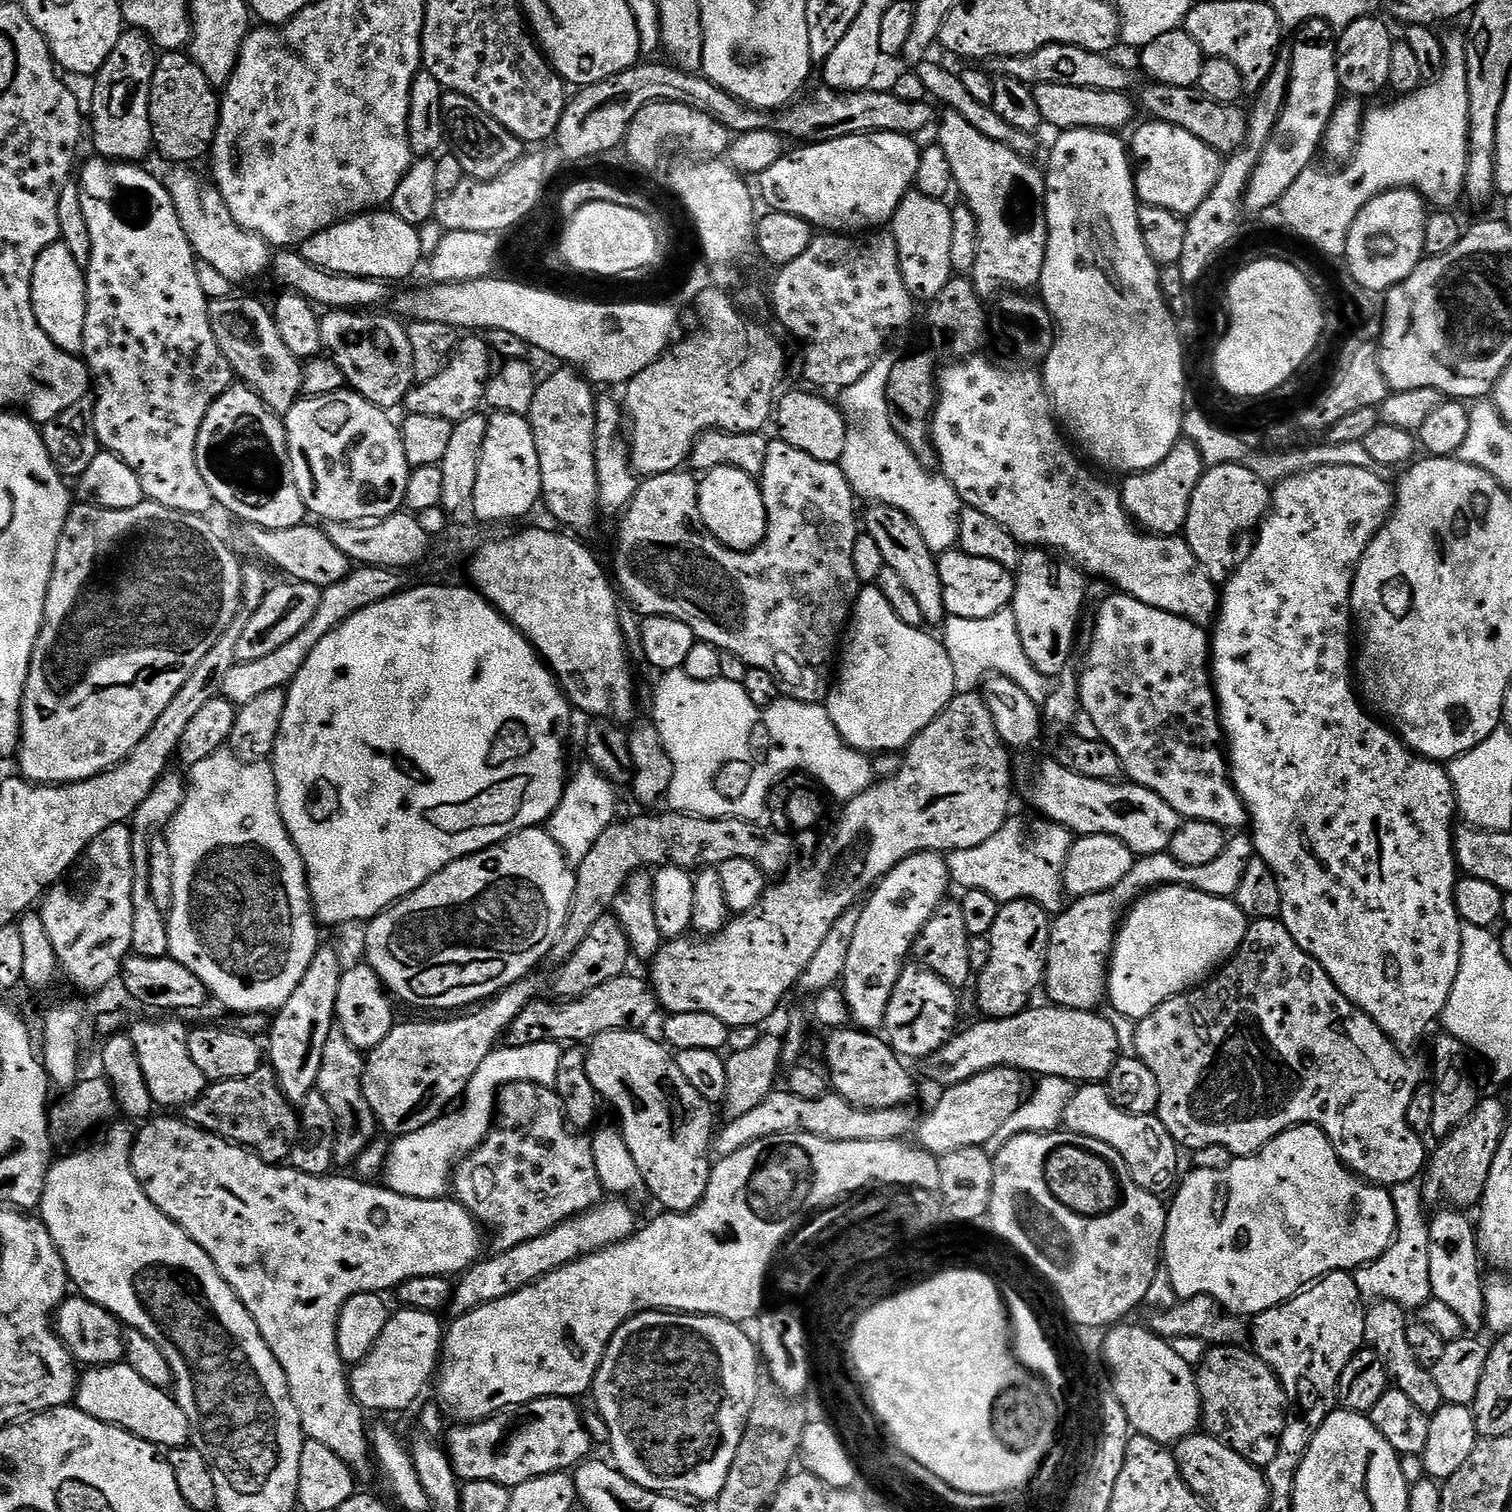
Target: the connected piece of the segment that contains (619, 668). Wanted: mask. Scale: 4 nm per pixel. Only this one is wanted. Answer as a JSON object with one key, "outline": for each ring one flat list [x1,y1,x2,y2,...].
{"outline":[[528,528,505,540,481,543,470,556,472,565,468,568,468,576,472,579,471,587,532,643,577,713,585,712,592,716,588,718,599,718,621,726,631,725,637,719,636,688,632,685,632,668,628,665,630,653,620,629,620,611,613,581,606,568,604,573,595,554,582,541,575,540,580,538,560,532]]}

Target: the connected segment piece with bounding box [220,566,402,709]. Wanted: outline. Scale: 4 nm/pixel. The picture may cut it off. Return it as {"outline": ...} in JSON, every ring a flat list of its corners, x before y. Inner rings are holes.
{"outline":[[353,567,352,571,346,574,346,578,342,578,342,582,334,582,334,586,323,589,322,602,318,602,318,610,314,613,314,618,310,618,309,624,301,632,294,634,290,642,278,646,278,650,266,654,266,658,254,658,254,662,235,664,226,674,226,678,222,678,220,695,239,709,246,706,246,702,266,694,269,690,287,689,298,674,298,670,306,666,306,658,314,654,314,646,318,646,318,642,322,642,326,634,342,626,346,618,358,614,358,610,366,610,366,606,374,606,374,602,382,602,386,598,395,596,402,588,400,576,401,573,394,568]]}

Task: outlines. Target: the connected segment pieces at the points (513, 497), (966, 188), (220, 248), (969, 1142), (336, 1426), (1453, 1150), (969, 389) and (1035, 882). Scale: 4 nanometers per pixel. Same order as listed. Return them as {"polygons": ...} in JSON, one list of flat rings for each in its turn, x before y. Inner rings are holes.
{"polygons":[[[496,410,488,416,486,438,482,442,482,454,478,462,478,482,474,482,474,494,470,512,480,520,516,520,524,516,535,504,541,503,542,470,538,466,538,446,534,446,532,425,527,416,519,416,511,410]],[[948,110,939,117,938,142,942,150,946,150,946,159,950,161,950,170,955,191,960,191,963,203,976,222,978,234,978,250,976,261,970,273,970,279,976,286,976,293,981,298,995,297,1005,290,1035,289,1040,283,1042,266,1046,258,1048,245,1048,223,1044,213,1044,176,1032,164,1027,164,1025,157,1002,142,994,142,986,138,986,134,978,134,962,114]],[[188,166,175,169,172,177,167,177,166,187,174,202,174,210,178,214,178,222,182,222,182,230,186,230,186,238,196,251,196,259,201,264,214,266,218,274,222,274,234,286,240,286,247,280,256,280,269,271,274,255,273,249,258,234,242,230,238,222,230,214,226,202,222,202,222,194,215,186,204,188,204,184,192,173]],[[995,1068,964,1083,949,1085,936,1106,917,1123,919,1147,938,1158,951,1150,983,1147,1001,1129,1002,1122,1018,1110,1026,1096,1024,1080,1025,1077,1014,1068]],[[160,1115,164,1116,158,1117,157,1120,154,1120,155,1118,149,1119,144,1125,149,1124,141,1132,135,1133,132,1141,134,1178,138,1178,146,1198,150,1198,150,1202,154,1202,154,1206,158,1206,158,1210,162,1210,162,1214,166,1214,166,1218,173,1220,190,1239,198,1242,198,1246,202,1246,202,1250,206,1250,206,1254,210,1254,218,1274,222,1274,222,1278,232,1287,234,1294,238,1294,242,1306,246,1306,246,1310,250,1310,250,1318,254,1318,262,1338,266,1338,266,1346,270,1346,274,1358,278,1358,278,1366,282,1366,282,1370,286,1374,290,1398,298,1410,300,1428,305,1437,314,1442,322,1442,322,1446,327,1446,332,1453,338,1454,338,1458,342,1458,342,1462,346,1462,346,1466,351,1468,357,1477,363,1478,363,1476,370,1475,371,1472,373,1475,374,1461,370,1455,370,1445,366,1439,366,1423,364,1424,366,1412,352,1396,352,1390,348,1386,349,1373,346,1371,344,1360,338,1354,336,1322,340,1310,351,1296,357,1296,360,1292,384,1294,387,1293,387,1288,395,1290,402,1282,406,1282,410,1278,422,1278,423,1276,448,1278,451,1277,451,1272,463,1274,482,1256,480,1247,483,1246,484,1240,480,1237,480,1232,482,1233,480,1221,474,1219,455,1198,419,1200,391,1192,388,1187,381,1186,376,1182,365,1182,359,1178,353,1178,351,1175,348,1177,348,1174,329,1174,327,1176,302,1174,297,1168,291,1166,268,1164,255,1152,239,1144,233,1144,230,1140,215,1136,212,1132,195,1128,193,1124,183,1118,175,1120,172,1117,175,1115]],[[1481,1099,1480,1105,1474,1110,1474,1114,1470,1114,1470,1118,1466,1118,1466,1122,1462,1122,1462,1126,1458,1126,1449,1134,1439,1141,1440,1144,1431,1153,1430,1159,1422,1173,1422,1191,1425,1205,1440,1204,1436,1206,1451,1206,1456,1210,1475,1209,1480,1203,1480,1199,1484,1197,1486,1190,1486,1182,1490,1178,1490,1166,1494,1166,1494,1154,1498,1154,1498,1146,1504,1137,1505,1128,1509,1127,1508,1112,1504,1109,1504,1104,1500,1100]],[[977,354,974,356,969,356,967,358,960,358,957,359,955,362,956,364,952,364,949,368,941,367,938,372,938,391,936,394,936,406,932,413,932,434,930,437,930,442,936,447,936,459,938,461,938,468,939,471,942,473,945,480,949,480,949,482,954,486,954,490,960,495,960,503,961,505,967,506,969,508,973,508,974,510,982,510,982,514,988,515,990,518,994,518,994,522,998,522,1003,526,1003,528,1008,529,1008,533,1013,536,1019,544,1022,546,1035,546,1038,548,1043,548,1045,550,1051,550,1053,553,1056,554,1063,554,1067,559,1071,560,1073,564,1077,565,1081,572,1087,574,1089,577,1092,576,1101,576,1104,580,1109,580,1110,583,1113,584,1113,589,1119,590,1123,595,1132,596,1138,602,1146,602,1146,606,1154,606,1158,610,1166,610,1170,614,1174,614,1175,616,1182,616,1185,620,1192,621,1193,624,1199,624,1201,626,1208,626,1215,621,1218,615,1218,588,1217,585,1212,583,1212,579,1210,579,1207,574,1204,573,1204,567,1200,565,1198,562,1198,558,1194,558,1194,554,1190,550,1190,546,1186,541,1183,540,1179,535,1175,536,1158,536,1155,534,1145,534,1141,529,1138,527,1135,520,1129,516,1126,509,1124,509,1124,502,1120,499,1120,493,1114,487,1111,488,1110,485,1107,484,1104,480,1099,480,1098,477,1095,476,1094,473,1091,472,1090,469,1087,468,1086,465,1083,464,1082,461,1079,460,1078,457,1075,456,1074,453,1068,449,1069,441,1065,439,1062,435,1062,428,1061,425,1058,423,1053,410,1052,410,1052,402,1048,399,1048,391,1044,388,1044,378,1043,375,1039,371,1031,372,1031,367,1028,366,1020,366,1024,368,999,368,996,364,991,364,990,361,984,357,984,354]],[[1010,816,997,834,982,842,982,845,947,853,945,862,951,883,955,887,960,886,963,891,982,890,1000,904,1034,901,1042,905,1050,916,1059,915,1066,902,1063,878,1074,836,1060,824,1044,822,1041,825,1034,840,1030,842,1025,822]]]}

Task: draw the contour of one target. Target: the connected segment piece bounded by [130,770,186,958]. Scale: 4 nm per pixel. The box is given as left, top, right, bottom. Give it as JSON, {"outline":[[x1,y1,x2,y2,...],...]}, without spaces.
{"outline":[[168,770,157,781,154,790,142,806,132,815,130,827,132,829,132,861,134,862,134,932,130,937,132,952,146,958,162,958,168,955,170,938,168,937,168,922,165,913,158,906,154,906,154,898,150,898,150,880,148,878,148,841,151,837,163,833,172,820,177,809,184,801,186,780,174,770]]}

